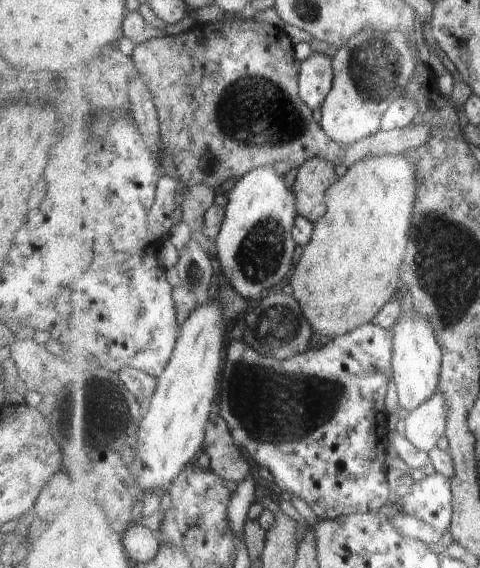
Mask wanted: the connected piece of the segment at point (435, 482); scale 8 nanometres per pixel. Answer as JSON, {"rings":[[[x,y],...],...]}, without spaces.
{"rings":[[[442,473],[428,475],[423,481],[417,482],[406,498],[402,498],[403,510],[409,515],[429,522],[443,535],[452,534],[455,520],[454,478]]]}

